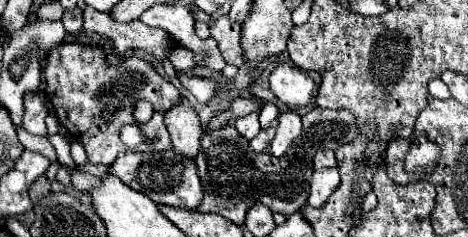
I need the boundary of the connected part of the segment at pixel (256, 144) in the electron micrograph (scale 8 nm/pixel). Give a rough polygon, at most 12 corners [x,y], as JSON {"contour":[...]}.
{"contour":[[271,124],[265,132],[249,142],[251,150],[263,152],[275,136],[277,126]]}

